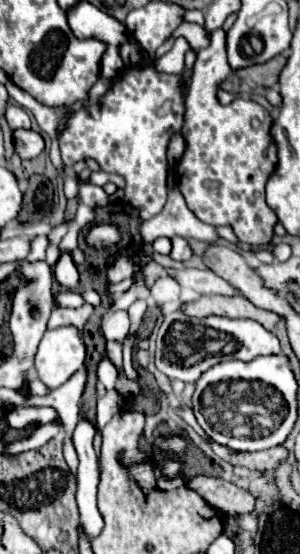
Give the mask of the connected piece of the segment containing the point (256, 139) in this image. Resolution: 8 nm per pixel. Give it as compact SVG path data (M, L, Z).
M218 28L212 34L212 42L208 48L194 50L196 62L192 68L190 86L186 92L186 122L182 128L182 136L186 138L186 152L176 166L178 190L182 192L188 208L196 214L198 220L212 226L232 226L234 234L240 242L248 246L268 246L272 244L274 226L278 224L276 212L266 204L264 186L276 168L276 142L270 134L272 116L254 100L234 100L228 106L222 106L216 98L220 82L228 78L230 66L226 60L226 32Z

